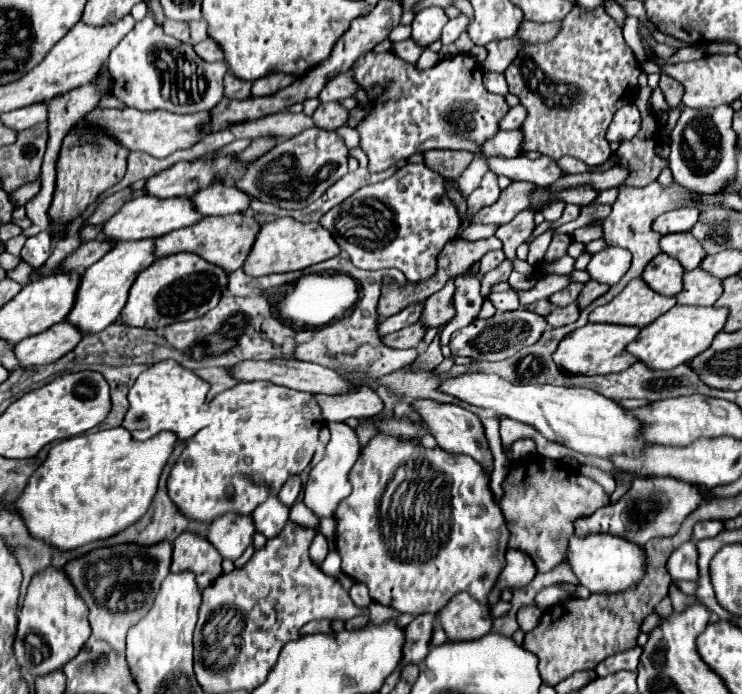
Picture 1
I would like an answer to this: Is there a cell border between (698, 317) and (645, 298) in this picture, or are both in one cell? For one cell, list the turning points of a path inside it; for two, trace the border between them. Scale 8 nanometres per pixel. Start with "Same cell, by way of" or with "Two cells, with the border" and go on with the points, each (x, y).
Two cells, with the border (640, 329), (657, 320), (659, 316), (669, 311), (677, 303)

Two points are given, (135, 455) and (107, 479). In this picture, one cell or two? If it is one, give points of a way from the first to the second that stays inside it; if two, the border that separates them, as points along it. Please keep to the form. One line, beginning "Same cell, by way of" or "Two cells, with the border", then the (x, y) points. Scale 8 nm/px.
Same cell, by way of (116, 464)

